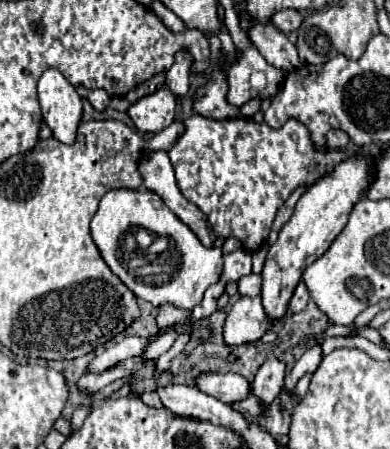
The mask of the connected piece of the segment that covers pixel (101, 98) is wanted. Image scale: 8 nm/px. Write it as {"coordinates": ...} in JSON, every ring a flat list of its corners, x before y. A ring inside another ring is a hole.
{"coordinates":[[77,87,77,91,79,91,81,97,87,97,97,111,105,111,109,107,109,95,107,95,105,89,93,89,93,91,89,91,85,87]]}

